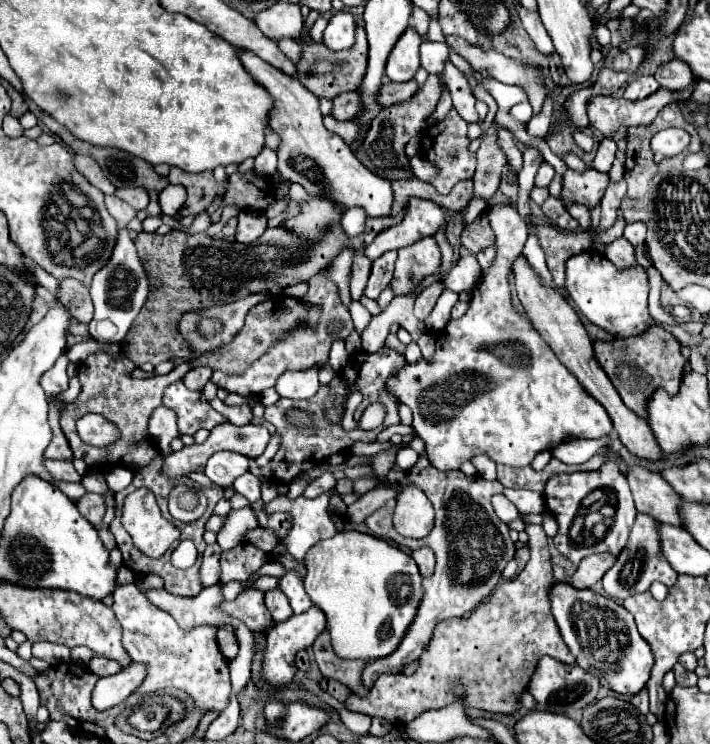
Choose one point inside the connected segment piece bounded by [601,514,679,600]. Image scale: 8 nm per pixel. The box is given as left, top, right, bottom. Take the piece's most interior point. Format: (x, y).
(641, 562)

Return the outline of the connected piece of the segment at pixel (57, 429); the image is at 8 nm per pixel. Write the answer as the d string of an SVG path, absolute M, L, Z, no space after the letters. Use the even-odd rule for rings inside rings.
M51 406L49 408L49 426L53 430L53 440L51 444L47 446L45 450L45 458L61 458L61 460L73 460L73 452L67 444L67 438L65 434L61 432L61 426L59 426L59 412Z

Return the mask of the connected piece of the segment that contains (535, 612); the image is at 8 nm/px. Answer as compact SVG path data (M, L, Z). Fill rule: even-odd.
M525 522L525 532L529 536L527 544L531 550L531 560L527 562L525 570L521 570L515 578L499 584L493 590L491 598L479 604L475 612L471 612L469 618L451 618L451 620L437 624L429 650L423 654L421 666L417 668L413 676L383 674L367 696L349 696L345 706L353 712L385 718L391 724L409 724L419 714L427 710L445 708L455 700L463 700L465 708L477 708L477 710L485 710L493 714L511 716L517 712L519 698L521 698L519 694L527 690L531 674L535 672L535 666L543 656L551 656L559 662L573 664L575 658L567 650L559 634L559 628L555 626L555 620L551 618L551 602L547 594L551 590L551 584L555 584L555 578L553 578L549 548L547 548L547 534L541 526L535 526L531 522Z

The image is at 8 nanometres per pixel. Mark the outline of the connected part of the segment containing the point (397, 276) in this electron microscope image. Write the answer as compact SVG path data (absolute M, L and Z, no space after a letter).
M421 238L415 244L399 250L393 270L393 294L415 296L421 280L441 272L441 252L435 238Z

